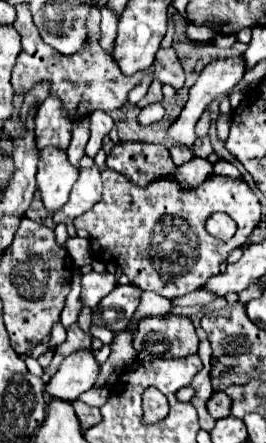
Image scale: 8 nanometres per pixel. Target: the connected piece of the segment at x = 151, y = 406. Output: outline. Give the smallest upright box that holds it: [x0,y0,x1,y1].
[142,388,169,424]

